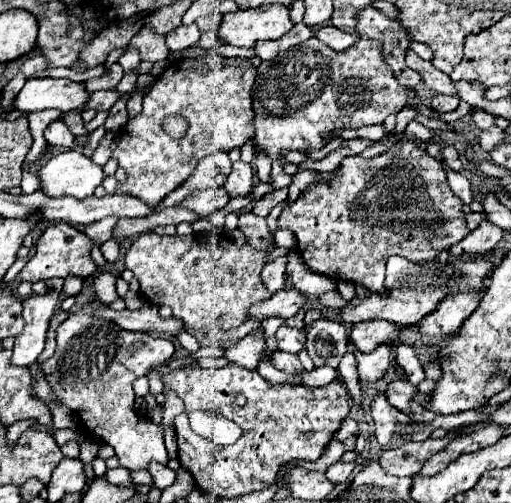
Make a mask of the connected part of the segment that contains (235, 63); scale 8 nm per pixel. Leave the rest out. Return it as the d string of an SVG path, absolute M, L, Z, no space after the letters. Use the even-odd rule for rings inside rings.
M215 49L209 51L203 59L183 59L173 65L169 65L161 77L155 81L151 91L143 99L143 111L127 121L127 125L119 131L117 147L113 151L113 159L119 163L119 167L125 169L127 181L117 185L119 195L131 195L141 199L147 207L157 207L165 195L175 191L183 181L195 171L197 163L215 151L229 151L233 147L239 147L239 143L245 143L253 137L253 109L251 109L251 85L255 81L255 69L249 65L243 57L221 57ZM169 115L181 115L189 129L183 135L183 139L173 139L165 129L163 121Z

